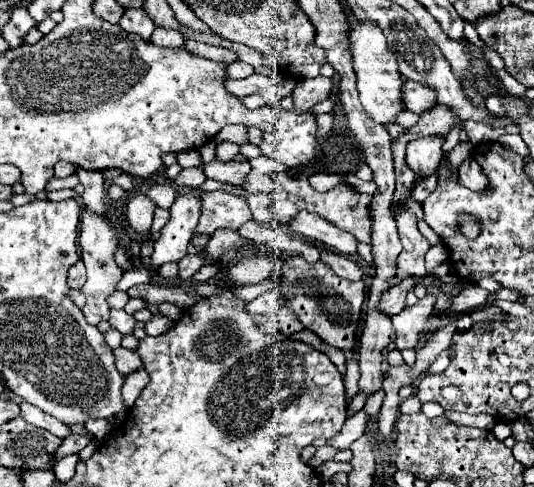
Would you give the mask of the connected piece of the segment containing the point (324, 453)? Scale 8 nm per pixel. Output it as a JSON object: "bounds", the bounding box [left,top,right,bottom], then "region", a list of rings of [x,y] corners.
{"bounds":[307,445,341,468],"region":[[[329,445],[319,447],[317,448],[315,454],[313,454],[313,458],[311,458],[307,464],[309,464],[309,466],[313,466],[313,468],[317,468],[321,462],[331,460],[331,458],[333,458],[333,456],[335,456],[335,454],[339,451],[341,450],[337,450]]]}

